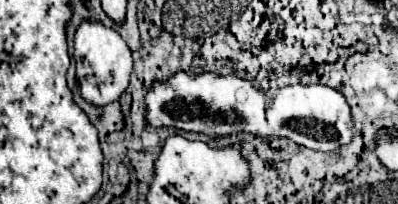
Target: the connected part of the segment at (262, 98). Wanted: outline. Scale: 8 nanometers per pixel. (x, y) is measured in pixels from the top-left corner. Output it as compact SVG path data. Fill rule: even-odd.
M176 73L170 81L156 81L146 95L146 119L152 127L176 127L190 133L232 135L248 131L260 137L286 137L316 151L336 151L352 141L352 109L342 93L326 85L290 85L260 91L250 81L236 75L218 77L202 73L192 77Z

